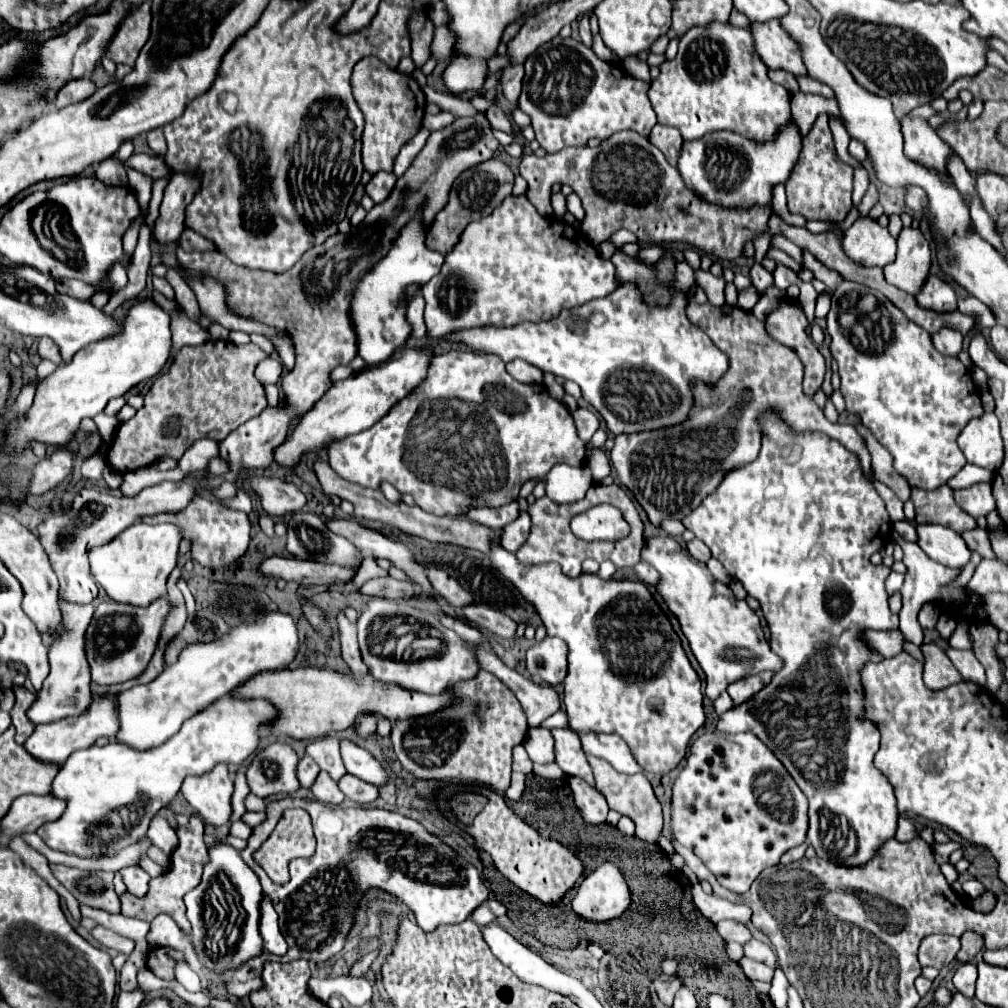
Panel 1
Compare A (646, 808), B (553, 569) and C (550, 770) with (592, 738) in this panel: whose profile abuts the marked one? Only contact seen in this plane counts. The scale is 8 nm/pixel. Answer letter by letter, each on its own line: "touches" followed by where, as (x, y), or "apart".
A: touches (612, 765)
B: touches (621, 737)
C: apart

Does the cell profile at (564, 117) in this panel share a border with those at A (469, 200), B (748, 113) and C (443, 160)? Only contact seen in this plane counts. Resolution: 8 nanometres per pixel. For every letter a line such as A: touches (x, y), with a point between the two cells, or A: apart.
A: apart
B: touches (651, 103)
C: apart

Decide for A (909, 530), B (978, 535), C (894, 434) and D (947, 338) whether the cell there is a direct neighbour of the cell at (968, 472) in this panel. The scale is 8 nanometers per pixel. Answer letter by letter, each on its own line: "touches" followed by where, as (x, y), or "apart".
A: apart
B: apart
C: touches (957, 472)
D: apart

